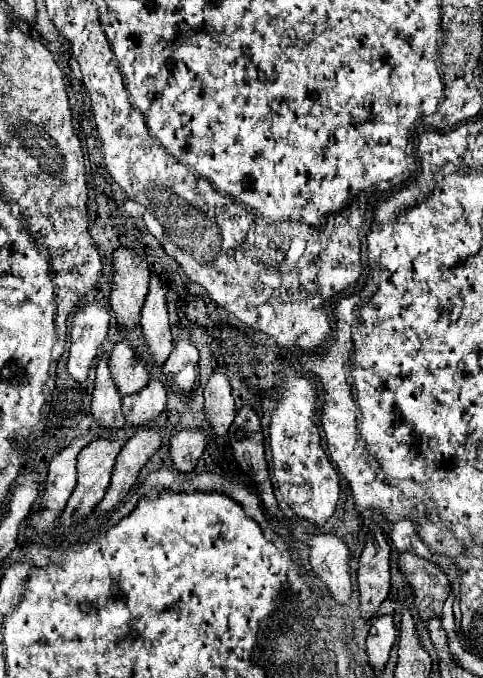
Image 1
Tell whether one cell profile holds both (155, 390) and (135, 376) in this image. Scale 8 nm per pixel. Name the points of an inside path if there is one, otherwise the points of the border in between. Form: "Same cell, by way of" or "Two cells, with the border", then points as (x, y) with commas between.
Two cells, with the border (122, 397), (135, 394), (135, 392), (139, 392), (139, 390), (142, 390), (149, 383), (150, 379)

